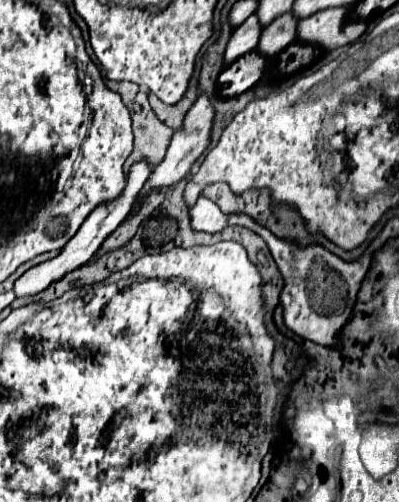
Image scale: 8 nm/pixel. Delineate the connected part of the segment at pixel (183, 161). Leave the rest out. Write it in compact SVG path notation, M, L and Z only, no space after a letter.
M204 94L198 96L196 104L192 104L192 108L186 112L184 116L184 124L182 128L174 130L172 134L172 140L166 148L166 156L164 160L154 168L154 172L150 174L150 180L146 182L146 186L140 190L140 198L146 196L150 190L154 188L164 188L164 186L174 186L178 184L190 170L190 166L194 164L194 160L204 152L204 148L208 146L210 142L210 130L212 130L212 118L214 118L214 108L212 104L208 102L208 98Z

